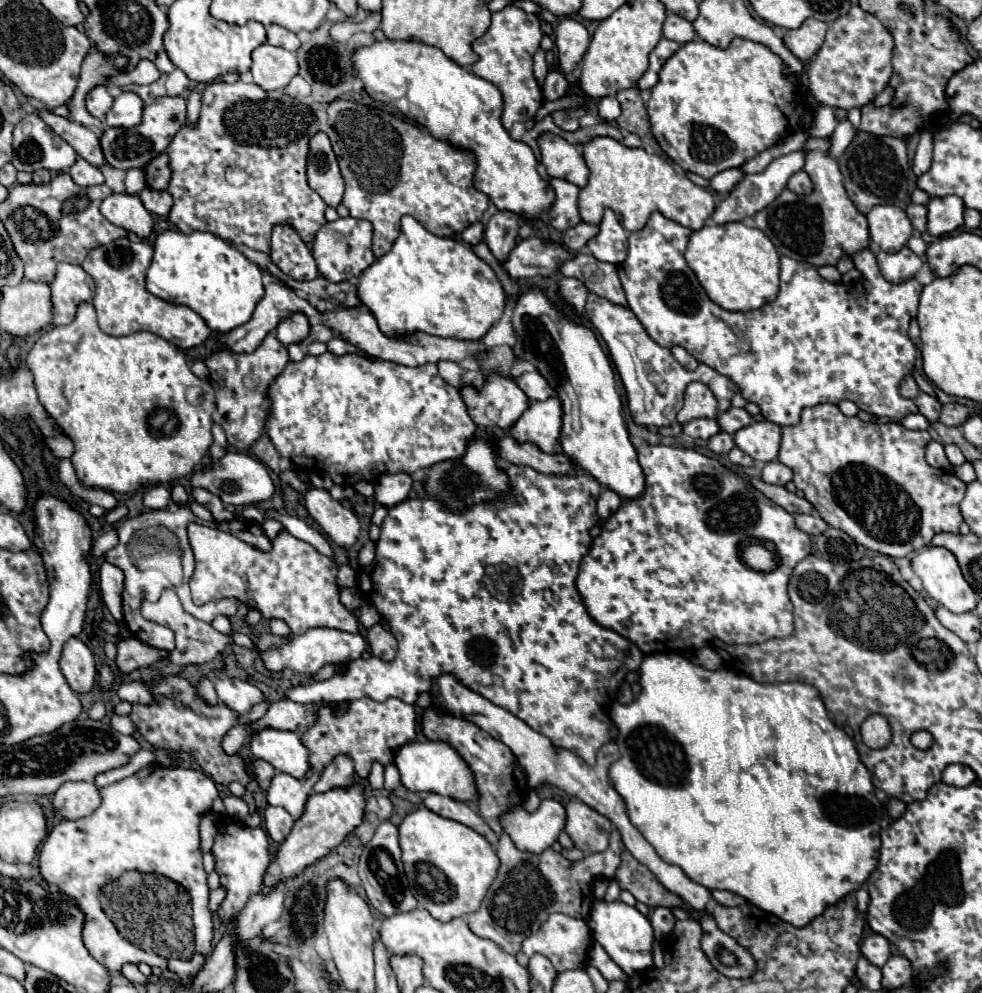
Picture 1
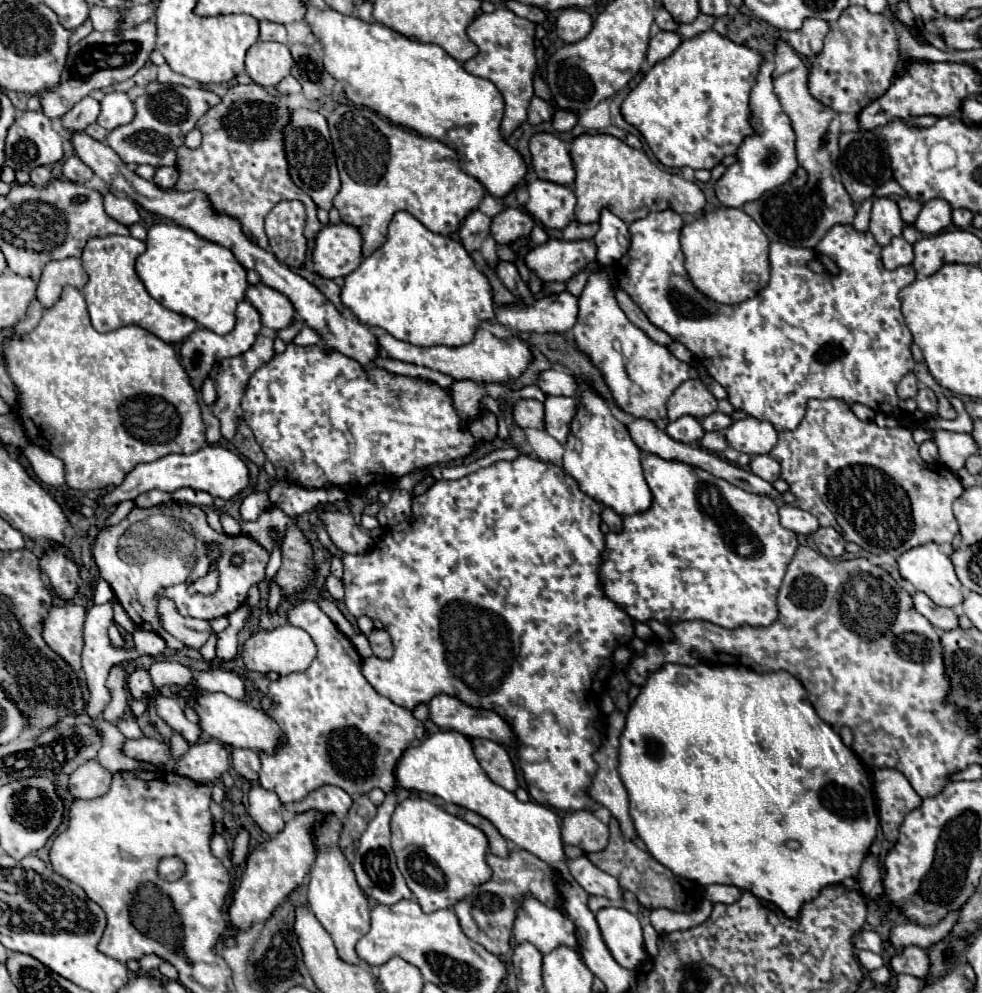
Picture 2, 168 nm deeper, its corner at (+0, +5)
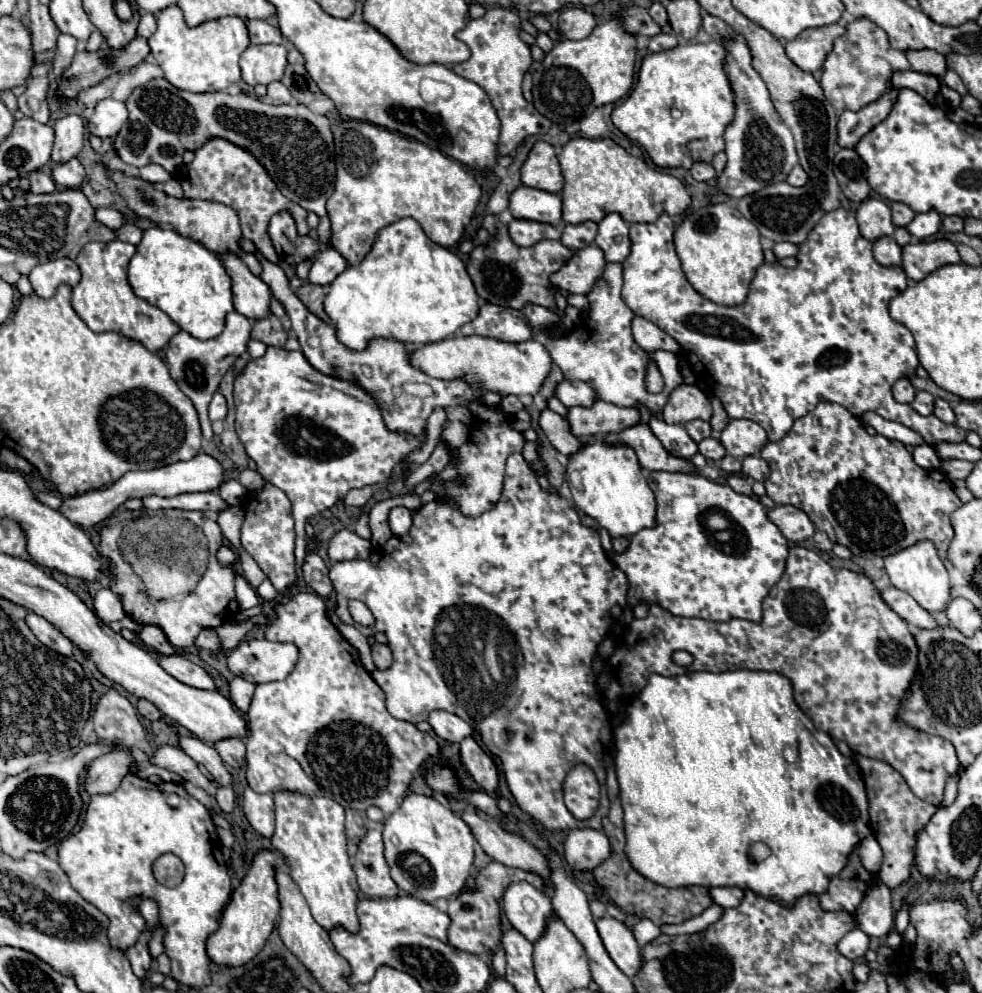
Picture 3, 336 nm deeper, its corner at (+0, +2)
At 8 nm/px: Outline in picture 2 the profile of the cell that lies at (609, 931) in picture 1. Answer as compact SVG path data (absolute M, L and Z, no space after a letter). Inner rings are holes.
M608 906L596 912L596 920L614 960L628 970L636 970L638 966L642 966L648 954L644 948L644 936L638 916L628 912L626 908Z

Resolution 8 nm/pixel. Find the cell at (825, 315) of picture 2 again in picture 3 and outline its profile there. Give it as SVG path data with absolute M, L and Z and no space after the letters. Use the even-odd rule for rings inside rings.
M838 207L826 213L808 233L806 241L798 245L798 265L786 269L782 277L764 277L764 269L756 269L742 307L716 305L692 289L674 251L674 221L666 213L660 215L656 223L636 223L630 225L630 229L632 253L630 259L624 261L622 289L626 305L680 343L694 373L722 401L728 417L756 421L764 427L768 441L780 441L798 417L810 413L820 401L832 401L846 407L854 417L874 411L884 419L898 421L920 433L930 447L966 441L964 429L942 423L936 415L922 417L910 405L896 403L892 397L892 385L902 377L912 379L918 367L912 333L904 325L892 321L888 313L890 299L906 289L906 273L902 267L882 267L876 263L872 257L872 243L860 235L852 209Z

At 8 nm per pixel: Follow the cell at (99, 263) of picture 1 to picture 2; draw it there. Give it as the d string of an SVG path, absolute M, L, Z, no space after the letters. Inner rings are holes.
M106 236L106 238L88 240L84 254L82 254L82 264L84 264L84 270L88 272L88 284L84 288L84 298L88 304L92 326L98 332L112 332L122 326L136 324L156 334L168 344L184 342L198 328L198 324L188 316L182 316L178 312L164 308L160 302L156 302L146 292L144 284L140 282L134 270L136 258L144 250L146 250L146 244L132 236Z

